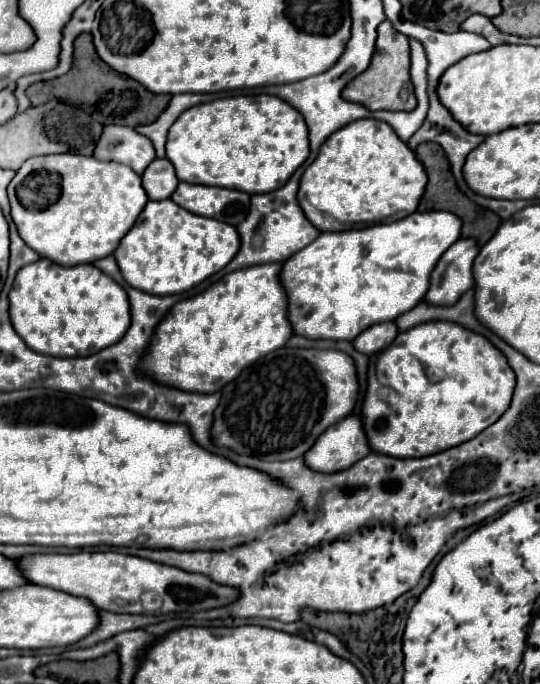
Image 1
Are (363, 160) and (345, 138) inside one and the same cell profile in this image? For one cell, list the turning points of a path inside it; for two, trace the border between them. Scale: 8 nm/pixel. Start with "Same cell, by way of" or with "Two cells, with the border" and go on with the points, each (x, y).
Same cell, by way of (360, 150)

